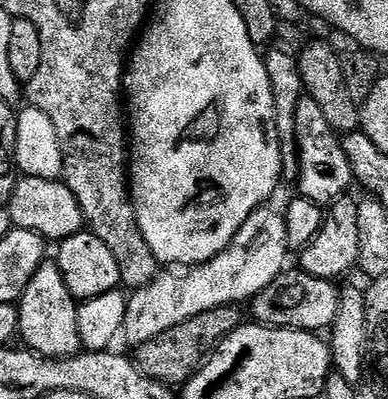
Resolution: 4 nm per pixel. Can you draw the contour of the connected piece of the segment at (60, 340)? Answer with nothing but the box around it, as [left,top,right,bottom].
[16,260,83,358]

